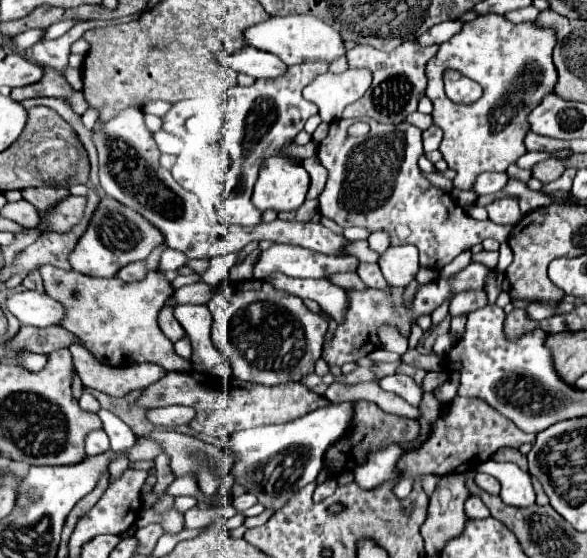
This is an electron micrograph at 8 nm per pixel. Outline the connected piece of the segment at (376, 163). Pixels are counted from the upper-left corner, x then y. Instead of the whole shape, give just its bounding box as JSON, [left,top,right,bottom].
[318,119,512,269]

